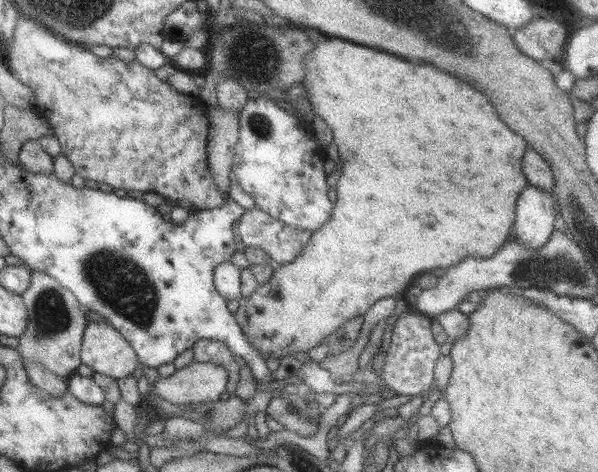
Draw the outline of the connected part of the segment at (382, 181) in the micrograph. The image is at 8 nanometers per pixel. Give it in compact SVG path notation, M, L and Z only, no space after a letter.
M324 36L322 42L320 39L317 40L315 48L307 56L303 56L303 69L305 69L305 76L301 83L307 92L307 102L312 110L315 110L315 115L321 116L325 124L331 128L333 142L337 144L339 158L343 160L343 170L337 184L335 210L331 212L327 222L310 234L307 244L291 262L276 264L271 278L265 284L257 285L253 294L240 296L238 299L239 306L234 315L235 321L241 328L241 333L246 336L246 340L258 350L264 360L267 357L281 359L294 353L305 353L323 342L329 343L339 335L343 324L354 317L364 315L379 298L396 297L398 292L408 288L422 273L430 272L435 268L447 269L469 256L489 258L510 238L511 224L515 216L515 200L519 192L528 184L527 178L521 172L521 158L523 158L523 150L529 147L528 144L521 136L515 136L499 120L497 112L493 110L493 106L483 94L479 94L469 84L463 84L455 76L449 76L429 64L415 66L393 54L331 36Z

